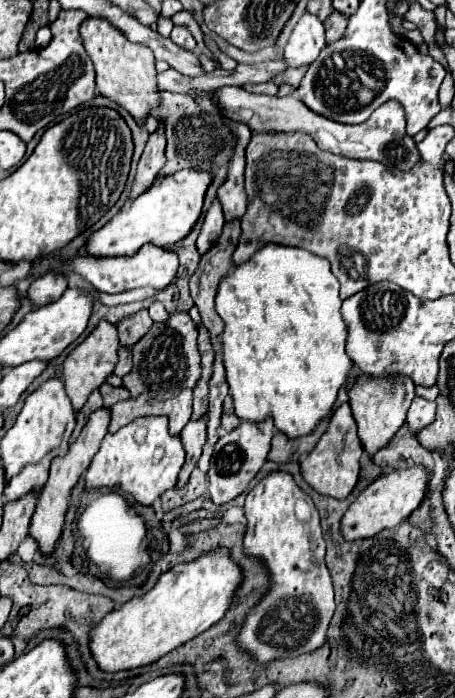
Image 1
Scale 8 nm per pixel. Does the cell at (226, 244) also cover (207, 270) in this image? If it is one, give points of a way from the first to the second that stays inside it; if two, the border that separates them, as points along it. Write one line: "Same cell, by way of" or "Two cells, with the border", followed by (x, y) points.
Same cell, by way of (206, 263)

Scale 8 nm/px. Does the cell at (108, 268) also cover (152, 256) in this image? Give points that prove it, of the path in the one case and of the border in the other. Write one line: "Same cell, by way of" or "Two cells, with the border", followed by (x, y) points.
Same cell, by way of (130, 264)

